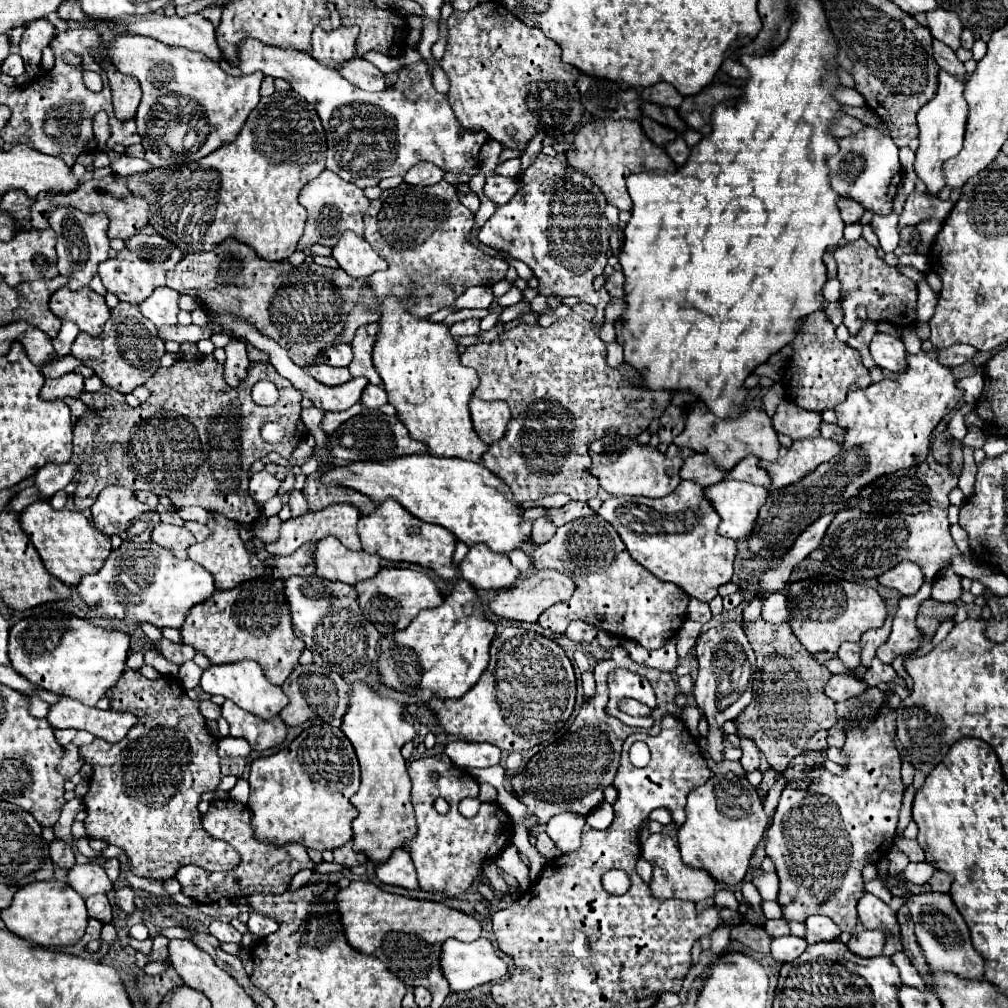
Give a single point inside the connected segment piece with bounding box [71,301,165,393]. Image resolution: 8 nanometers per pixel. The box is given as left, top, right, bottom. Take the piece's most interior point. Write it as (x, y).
(126, 354)

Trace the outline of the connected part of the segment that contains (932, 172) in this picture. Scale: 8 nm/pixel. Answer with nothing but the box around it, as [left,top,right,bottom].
[915,69,969,195]

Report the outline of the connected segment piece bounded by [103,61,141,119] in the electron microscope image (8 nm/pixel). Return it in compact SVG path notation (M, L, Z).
M103 61L103 71L109 77L109 87L113 91L115 115L119 119L133 119L135 111L141 103L141 87L139 81L131 75L119 73L111 61Z

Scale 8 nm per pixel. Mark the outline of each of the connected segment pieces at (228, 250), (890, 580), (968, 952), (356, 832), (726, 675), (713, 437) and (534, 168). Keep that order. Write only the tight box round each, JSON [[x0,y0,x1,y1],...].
[[167,237,377,367],[879,559,925,595],[907,893,983,979],[341,683,415,863],[693,621,755,761],[673,401,781,469],[479,153,613,317]]

